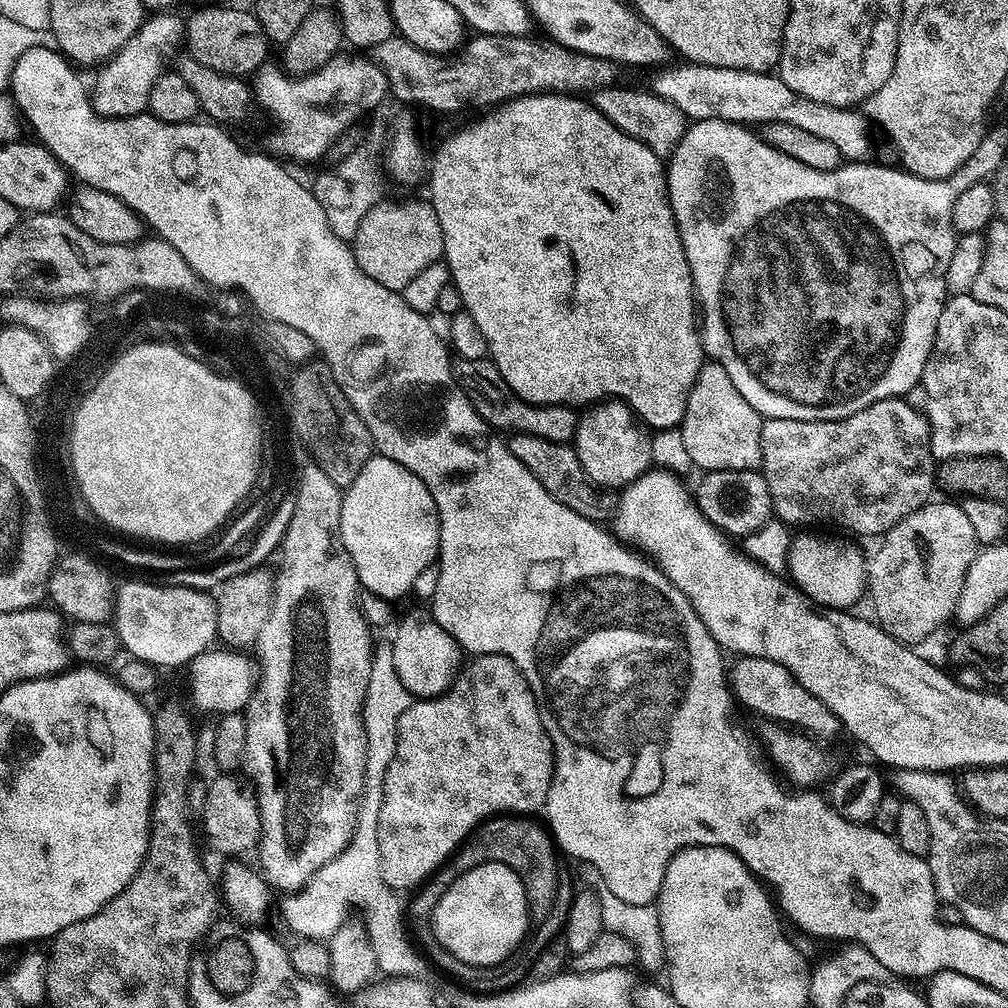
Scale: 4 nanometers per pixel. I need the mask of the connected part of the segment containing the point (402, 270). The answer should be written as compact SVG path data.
M381 200L370 208L369 213L358 224L351 249L355 261L367 277L381 282L387 289L402 292L419 271L437 263L443 257L444 235L431 201Z

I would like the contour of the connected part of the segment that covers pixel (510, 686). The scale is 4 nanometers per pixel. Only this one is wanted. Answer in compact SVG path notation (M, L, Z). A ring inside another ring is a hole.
M481 656L461 667L451 688L440 696L413 699L412 705L398 718L398 738L396 753L386 770L384 793L382 794L382 810L378 810L378 854L380 855L380 873L389 888L415 890L461 847L468 839L473 828L483 824L485 820L497 814L532 814L532 811L543 809L546 794L550 790L552 772L556 768L556 758L552 755L552 743L540 721L540 711L536 705L534 694L526 682L526 678L514 666L514 662L505 656Z

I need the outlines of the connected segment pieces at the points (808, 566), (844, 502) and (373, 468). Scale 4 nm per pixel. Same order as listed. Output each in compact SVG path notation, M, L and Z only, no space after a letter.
M804 530L801 536L793 535L788 545L786 572L813 604L824 608L855 609L860 599L865 599L868 583L866 552L848 540L836 536L815 536L815 531Z
M893 398L893 399L890 399L890 400L879 400L879 401L878 401L878 402L874 402L874 403L873 403L873 404L871 404L871 405L870 405L870 406L866 406L866 407L865 407L865 408L863 408L863 409L862 409L862 410L858 410L858 414L850 414L850 415L849 415L849 416L847 416L847 417L846 417L846 418L842 418L842 419L841 419L841 420L791 420L791 419L790 419L790 418L774 418L774 419L773 419L773 420L769 420L769 419L765 419L765 420L764 420L764 425L763 425L763 426L762 426L762 475L764 475L764 477L765 477L765 478L766 478L766 486L767 486L767 487L768 487L768 489L769 489L769 490L770 490L770 498L771 498L771 499L772 499L772 511L773 511L773 513L774 513L774 516L775 516L775 519L776 519L776 520L777 520L777 521L781 521L781 522L783 522L783 523L784 523L784 524L785 524L785 525L788 525L788 526L792 526L792 524L804 524L804 525L800 525L800 526L816 526L816 525L812 525L812 524L816 524L816 523L818 523L818 522L819 522L819 520L829 520L829 522L830 522L830 523L832 523L832 524L837 524L837 526L838 526L838 527L840 527L840 528L845 528L845 530L846 530L846 531L848 531L848 532L857 532L857 534L858 534L858 535L860 535L860 536L876 536L876 537L875 537L875 538L880 538L880 537L883 537L883 535L884 535L884 533L886 533L886 532L889 532L889 530L891 530L891 528L893 528L893 526L895 526L895 525L896 525L896 524L897 524L897 523L898 523L898 522L902 522L902 518L906 518L906 517L907 517L907 516L909 516L909 515L910 515L910 514L914 514L914 510L918 510L918 509L919 509L919 508L920 508L920 507L921 507L921 506L922 506L922 505L924 505L924 504L926 504L926 503L929 503L929 501L931 501L931 500L932 500L932 499L933 499L933 496L932 496L932 488L933 488L933 492L934 492L934 485L935 485L935 484L936 484L936 469L937 469L937 467L938 467L938 464L937 464L937 461L936 461L936 460L935 460L935 459L934 459L934 457L933 457L933 455L932 455L932 431L931 431L931 430L930 430L930 426L929 426L929 425L928 425L928 418L927 418L927 415L925 415L925 413L924 413L924 412L923 412L923 411L920 411L920 410L918 410L918 409L914 409L914 408L913 408L913 406L910 406L910 405L908 405L908 404L907 404L907 402L906 402L906 400L905 400L905 399L904 399L904 398Z
M373 454L366 462L366 466L362 466L358 478L354 478L352 485L343 489L342 495L344 501L342 502L342 514L340 515L340 537L350 554L350 558L354 562L361 585L365 589L388 590L384 588L408 588L428 567L431 569L437 563L440 554L440 515L438 514L438 506L434 506L434 498L430 494L430 490L426 490L426 486L414 473L406 470L406 466L402 466L385 456Z

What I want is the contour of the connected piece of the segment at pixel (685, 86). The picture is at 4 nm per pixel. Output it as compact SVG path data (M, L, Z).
M691 62L681 63L681 68L670 68L657 78L653 91L666 102L674 102L678 110L688 117L689 121L697 120L725 120L731 124L745 126L763 126L770 122L787 122L790 126L815 134L818 138L827 140L838 146L841 157L848 162L864 162L869 159L868 151L872 148L872 140L868 137L870 129L869 117L856 108L839 108L826 106L826 102L814 102L810 98L802 98L802 94L794 94L786 82L780 80L779 75L772 72L751 72L750 70L734 70L733 68L719 68Z

